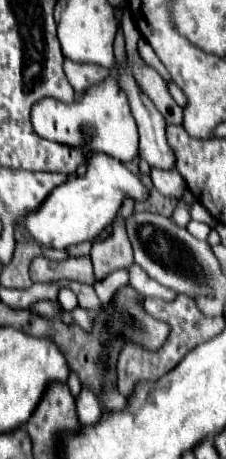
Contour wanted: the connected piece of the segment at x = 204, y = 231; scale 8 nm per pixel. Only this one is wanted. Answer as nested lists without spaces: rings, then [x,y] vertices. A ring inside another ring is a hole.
[[[190,220],[188,226],[186,226],[186,230],[188,230],[192,236],[196,236],[198,240],[206,240],[206,238],[208,238],[208,232],[210,232],[210,226],[206,226],[206,224],[202,224],[202,222],[196,222],[196,220]]]

